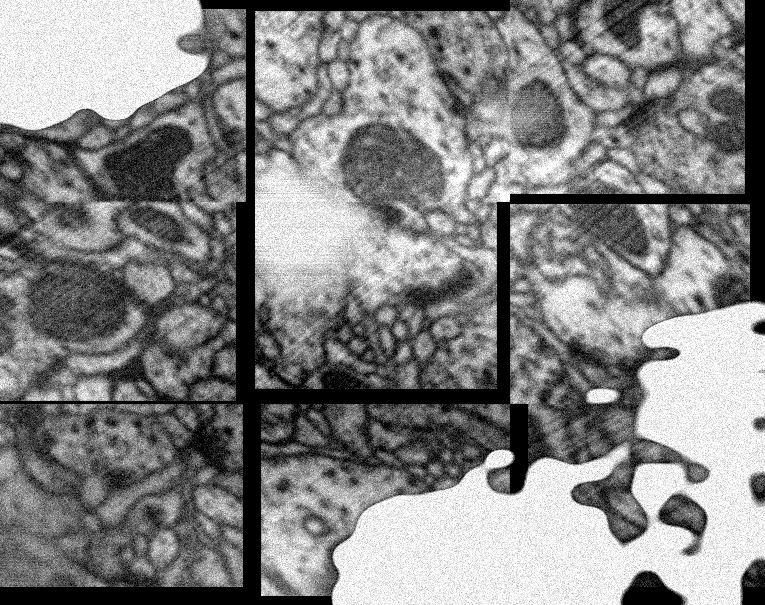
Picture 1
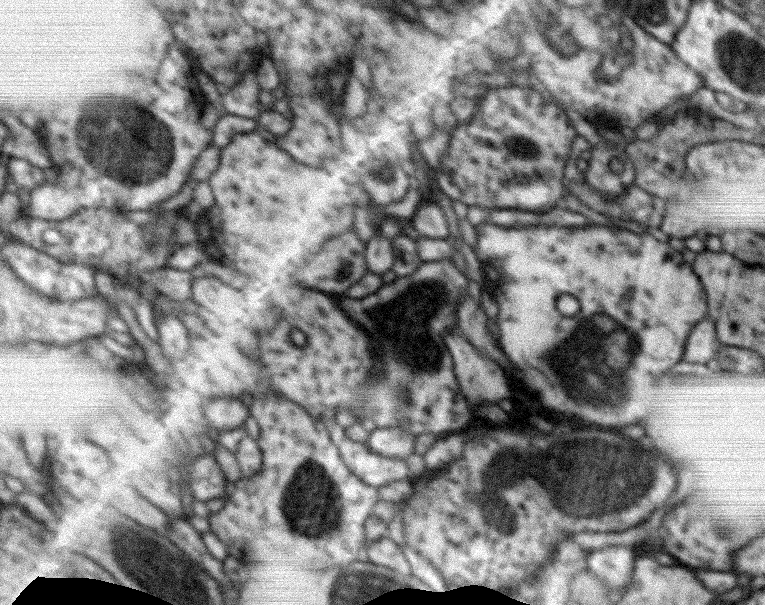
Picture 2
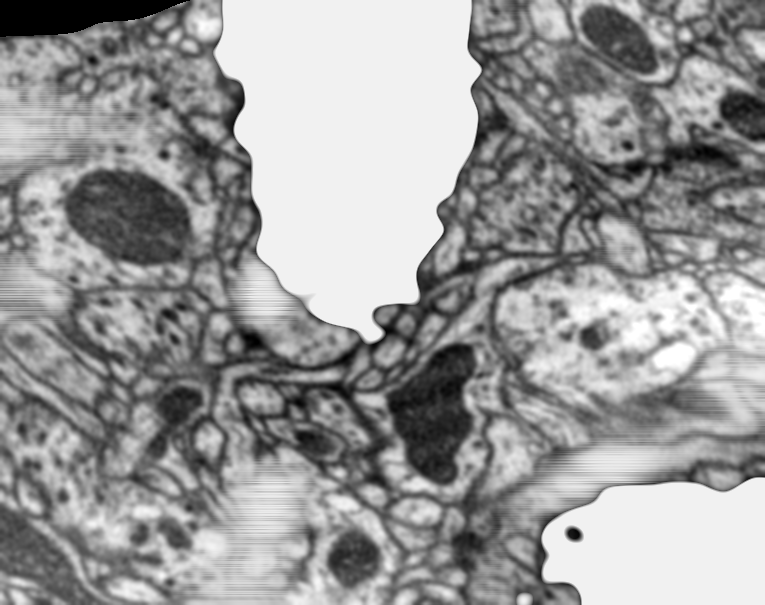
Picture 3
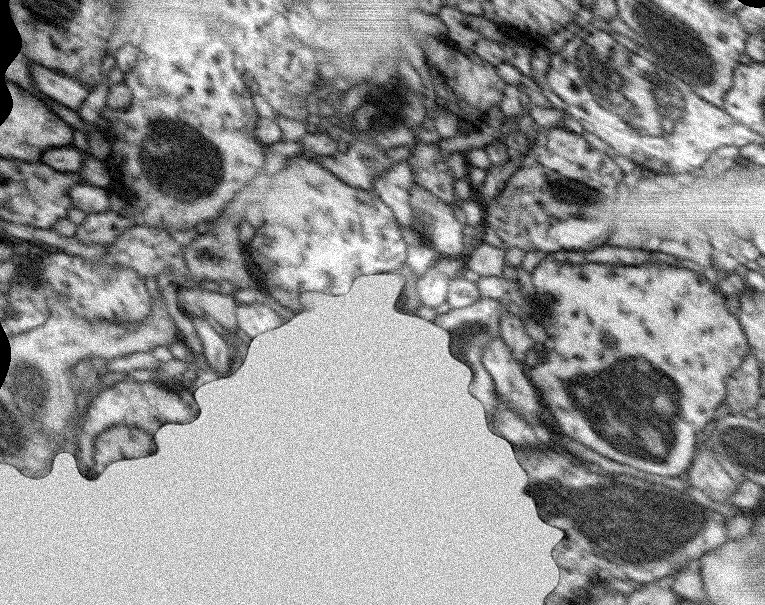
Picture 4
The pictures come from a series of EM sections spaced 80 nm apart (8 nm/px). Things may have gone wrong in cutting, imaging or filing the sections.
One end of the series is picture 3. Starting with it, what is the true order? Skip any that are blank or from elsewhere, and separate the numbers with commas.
3, 1, 2, 4

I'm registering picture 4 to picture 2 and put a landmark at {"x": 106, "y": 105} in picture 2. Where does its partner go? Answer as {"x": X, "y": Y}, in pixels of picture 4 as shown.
{"x": 165, "y": 128}

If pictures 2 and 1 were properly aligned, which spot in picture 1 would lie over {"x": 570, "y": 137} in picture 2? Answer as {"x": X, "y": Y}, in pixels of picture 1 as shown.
{"x": 556, "y": 369}

